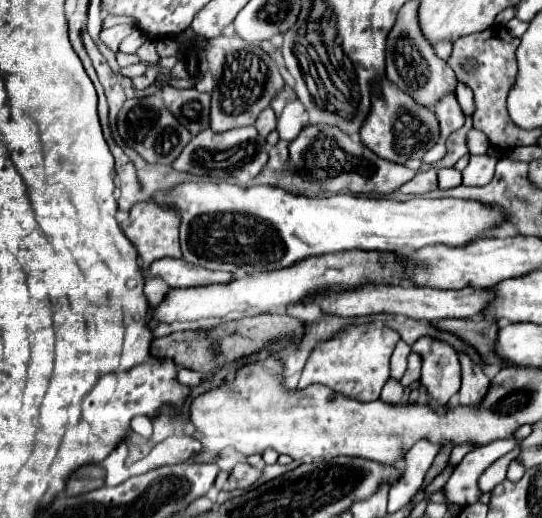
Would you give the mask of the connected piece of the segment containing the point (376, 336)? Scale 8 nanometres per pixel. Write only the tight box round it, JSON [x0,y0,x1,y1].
[299,324,399,402]

